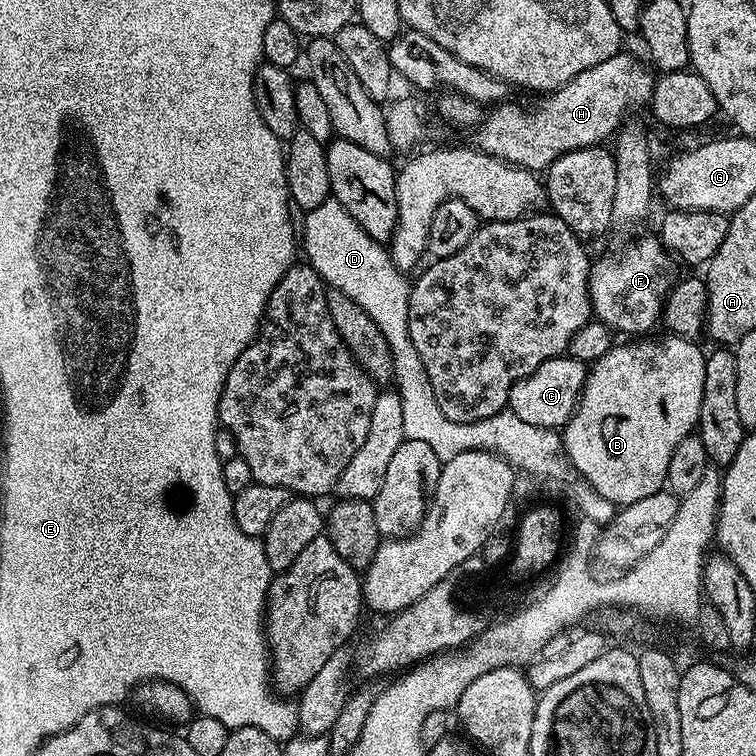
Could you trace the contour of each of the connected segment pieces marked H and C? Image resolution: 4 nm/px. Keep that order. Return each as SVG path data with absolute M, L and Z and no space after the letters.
M621 50L616 53L616 55L606 58L606 62L598 62L598 66L594 66L590 70L582 70L582 74L578 74L574 78L570 78L570 82L566 82L560 88L555 88L553 92L541 95L540 100L536 105L533 106L532 112L528 108L523 108L520 104L512 104L513 102L501 102L491 109L483 117L482 123L475 129L476 140L475 143L478 145L479 151L490 154L491 156L497 156L499 160L504 160L508 164L519 164L522 168L527 168L530 172L535 172L537 174L543 173L548 167L559 156L566 154L567 152L573 152L579 148L594 148L605 143L604 139L611 137L615 133L616 129L620 127L622 121L629 115L627 114L631 108L640 108L643 106L651 105L652 102L652 85L654 83L653 73L648 73L638 61L635 60L632 56L627 56L627 51Z
M563 355L550 358L534 370L526 378L522 378L510 390L508 408L522 418L522 422L530 422L530 426L563 429L568 419L575 414L580 403L580 395L584 392L584 383L588 377L589 365L573 356Z

